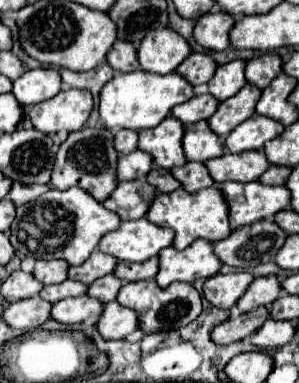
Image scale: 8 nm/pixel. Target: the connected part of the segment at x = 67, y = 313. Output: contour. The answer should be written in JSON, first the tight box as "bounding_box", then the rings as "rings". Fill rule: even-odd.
{"bounding_box":[52,296,104,324],"rings":[[[78,296],[56,302],[52,306],[52,318],[64,324],[78,324],[90,316],[98,318],[100,310],[104,310],[104,302],[96,302],[96,298],[88,298],[88,296]]]}

